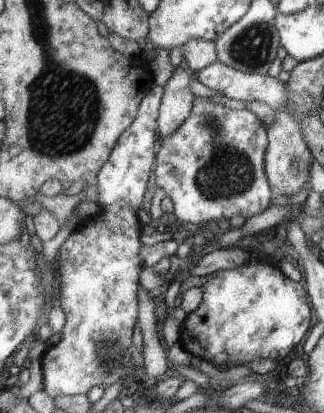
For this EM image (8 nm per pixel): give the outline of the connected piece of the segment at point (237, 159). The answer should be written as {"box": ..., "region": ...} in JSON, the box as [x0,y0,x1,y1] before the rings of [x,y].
{"box":[155,97,275,226],"region":[[[196,97],[192,115],[167,139],[160,139],[155,169],[155,184],[172,199],[177,219],[193,226],[242,215],[251,219],[271,207],[275,190],[265,173],[265,157],[269,149],[268,127],[247,109],[229,109],[209,97]]]}

